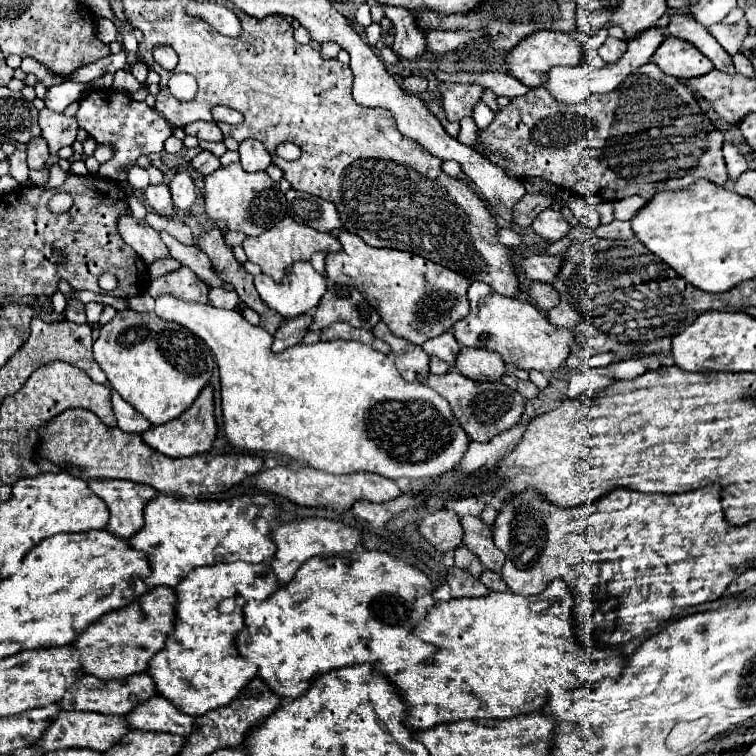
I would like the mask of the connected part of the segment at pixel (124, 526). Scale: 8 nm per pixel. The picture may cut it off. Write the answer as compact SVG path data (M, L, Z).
M88 480L90 490L100 496L108 510L110 520L104 530L128 540L144 526L144 506L156 494L152 486L136 484L130 480Z

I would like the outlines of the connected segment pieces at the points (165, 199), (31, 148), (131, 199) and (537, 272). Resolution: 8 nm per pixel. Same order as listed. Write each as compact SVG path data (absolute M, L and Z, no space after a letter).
M158 184L158 186L148 186L146 188L146 194L144 194L144 202L154 210L158 212L160 216L174 216L174 204L172 204L172 198L170 198L170 190L166 184Z
M38 136L38 138L32 138L30 142L28 142L28 150L26 150L26 154L28 154L28 166L30 168L42 168L44 166L44 162L48 160L48 146L46 146L46 140L42 138L42 136Z
M130 194L127 197L127 202L131 210L132 215L138 220L143 221L147 214L147 209L143 203L134 194Z
M530 256L530 258L524 258L522 268L530 280L550 284L554 276L558 276L560 272L560 262L562 262L562 256Z

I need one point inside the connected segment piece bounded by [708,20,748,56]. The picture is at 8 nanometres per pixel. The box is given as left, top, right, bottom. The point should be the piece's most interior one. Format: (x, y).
(730, 36)

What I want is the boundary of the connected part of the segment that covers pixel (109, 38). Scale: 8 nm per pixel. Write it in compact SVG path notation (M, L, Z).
M100 18L96 22L96 30L98 30L98 40L104 42L104 44L110 44L110 42L114 42L118 38L116 26L110 20L106 20L106 18Z

